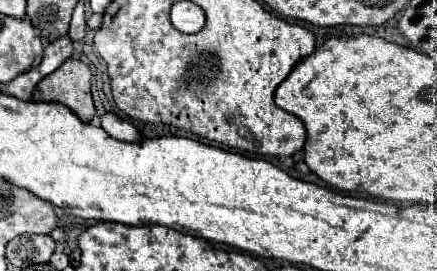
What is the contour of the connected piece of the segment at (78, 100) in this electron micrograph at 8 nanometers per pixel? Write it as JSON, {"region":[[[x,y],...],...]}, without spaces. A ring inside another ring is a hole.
{"region":[[[66,59],[60,69],[46,75],[32,95],[34,101],[56,101],[70,107],[82,121],[94,117],[90,93],[90,69],[78,59]]]}

